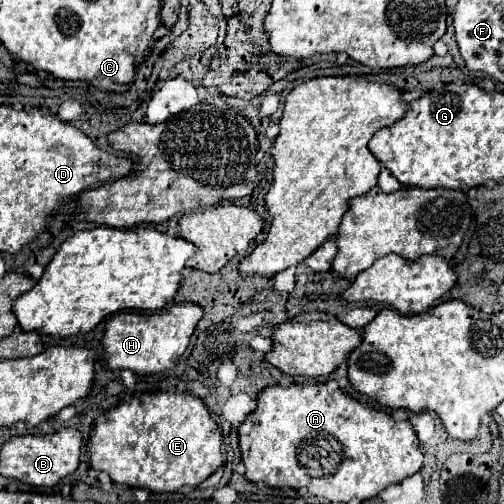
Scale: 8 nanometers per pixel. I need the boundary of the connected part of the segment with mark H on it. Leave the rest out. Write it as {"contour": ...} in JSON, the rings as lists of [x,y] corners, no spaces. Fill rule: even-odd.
{"contour":[[[178,303],[166,311],[156,313],[130,313],[122,311],[106,321],[104,357],[110,369],[130,369],[134,373],[168,371],[178,363],[178,357],[188,349],[196,323],[202,319],[198,303]]]}

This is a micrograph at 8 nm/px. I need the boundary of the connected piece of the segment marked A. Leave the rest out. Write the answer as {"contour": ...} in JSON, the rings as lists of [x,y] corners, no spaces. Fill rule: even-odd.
{"contour":[[[296,383],[288,385],[288,387],[282,387],[282,385],[276,385],[276,387],[266,387],[260,395],[258,395],[258,405],[256,409],[242,421],[240,429],[238,429],[238,437],[240,437],[240,451],[242,451],[242,463],[246,467],[246,479],[252,481],[252,483],[266,483],[270,487],[292,487],[292,489],[300,489],[300,487],[306,487],[314,497],[318,497],[320,501],[328,501],[328,503],[348,503],[352,499],[360,499],[360,501],[366,501],[370,497],[376,497],[382,489],[390,487],[390,485],[396,485],[400,481],[404,481],[406,477],[414,475],[416,471],[420,471],[422,467],[422,459],[424,459],[424,449],[422,445],[418,443],[416,439],[416,433],[412,431],[412,425],[410,421],[394,421],[388,413],[380,411],[380,409],[374,409],[374,407],[364,407],[362,403],[358,403],[356,399],[348,397],[346,393],[342,393],[340,389],[336,391],[328,391],[324,383],[314,383],[314,385],[306,385],[306,387],[300,387]]]}

